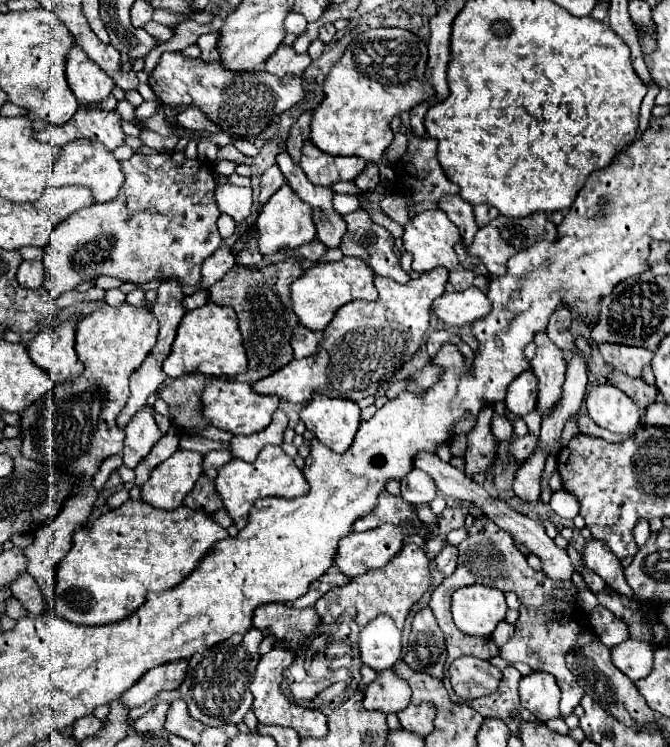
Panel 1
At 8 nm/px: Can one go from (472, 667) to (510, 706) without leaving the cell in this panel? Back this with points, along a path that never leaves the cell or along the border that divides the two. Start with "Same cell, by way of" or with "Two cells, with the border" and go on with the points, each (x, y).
Two cells, with the border (468, 702), (476, 698), (481, 698), (482, 696), (487, 696), (488, 694), (494, 694), (494, 692), (498, 690), (500, 682), (502, 682), (503, 672)

